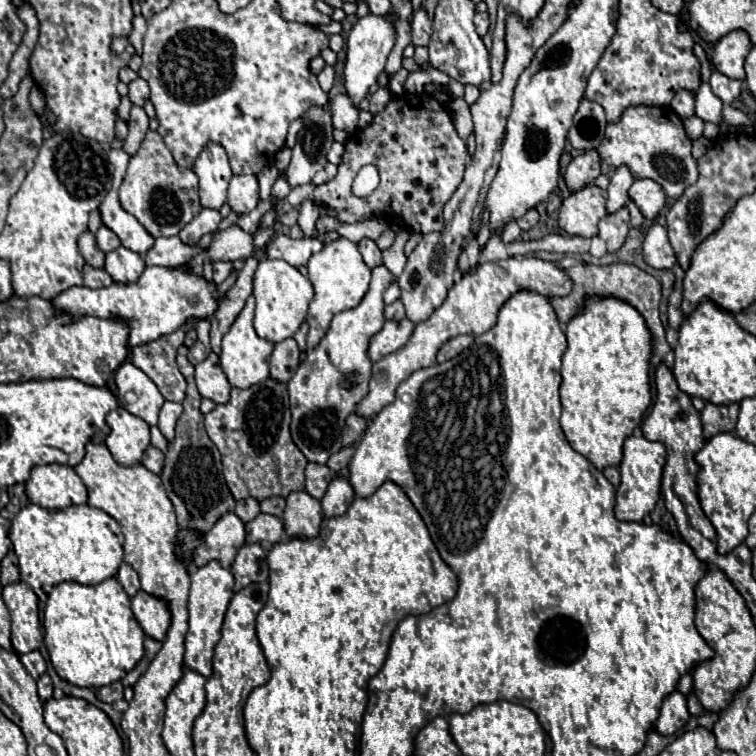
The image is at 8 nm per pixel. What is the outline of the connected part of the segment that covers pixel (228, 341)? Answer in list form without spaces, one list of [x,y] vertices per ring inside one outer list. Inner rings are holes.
[[[253,294],[246,300],[246,306],[244,310],[238,314],[236,322],[232,324],[230,332],[222,338],[222,354],[220,354],[220,364],[222,364],[222,370],[230,382],[232,388],[252,388],[252,386],[258,386],[258,384],[264,384],[270,374],[268,374],[268,360],[270,360],[270,354],[272,354],[272,348],[274,344],[268,342],[268,340],[260,340],[254,332],[254,326],[252,326],[252,320],[254,320],[255,311],[255,298]]]

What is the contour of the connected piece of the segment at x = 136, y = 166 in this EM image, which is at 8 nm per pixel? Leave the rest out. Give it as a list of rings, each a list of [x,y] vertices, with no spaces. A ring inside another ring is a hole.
[[[148,130],[140,150],[130,158],[120,186],[120,206],[132,214],[154,238],[176,236],[202,208],[198,202],[198,176],[188,168],[180,168],[160,134]]]

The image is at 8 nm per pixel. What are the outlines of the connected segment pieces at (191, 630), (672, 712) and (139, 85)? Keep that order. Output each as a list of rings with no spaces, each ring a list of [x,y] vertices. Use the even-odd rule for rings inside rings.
[[[216,560],[208,562],[204,568],[198,568],[190,574],[190,600],[188,600],[188,634],[186,634],[186,652],[184,652],[184,664],[192,672],[198,672],[204,678],[212,676],[212,654],[214,646],[220,640],[220,628],[222,620],[228,608],[232,594],[232,574],[230,570],[222,568]]]
[[[676,690],[670,696],[664,698],[660,708],[660,718],[656,720],[656,730],[662,736],[670,736],[684,728],[684,724],[690,720],[690,712],[686,708],[686,698]]]
[[[136,78],[134,82],[130,82],[128,88],[130,88],[128,98],[130,98],[132,104],[136,104],[136,106],[144,106],[144,102],[150,98],[150,88],[148,88],[148,84],[146,84],[142,78]]]

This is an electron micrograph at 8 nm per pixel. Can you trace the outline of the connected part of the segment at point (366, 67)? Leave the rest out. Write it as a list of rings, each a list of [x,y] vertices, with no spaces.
[[[390,10],[384,16],[376,16],[376,14],[366,14],[364,18],[360,18],[356,22],[356,26],[352,28],[348,42],[346,42],[346,64],[344,64],[344,76],[346,76],[346,92],[348,96],[354,100],[354,104],[358,106],[362,98],[366,98],[368,90],[372,84],[376,84],[378,74],[384,70],[386,66],[386,58],[394,48],[396,42],[396,12]]]

